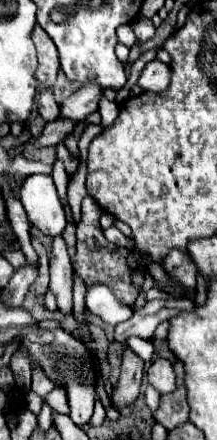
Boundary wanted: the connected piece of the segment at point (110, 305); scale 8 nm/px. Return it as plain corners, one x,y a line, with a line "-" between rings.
101,284
91,286
87,290
85,304
87,304
89,312
101,316
111,326
115,326
117,322
123,322
123,320
131,318
131,314
133,314
133,310
129,306
117,302
117,298
113,296
113,292
107,286
101,286

